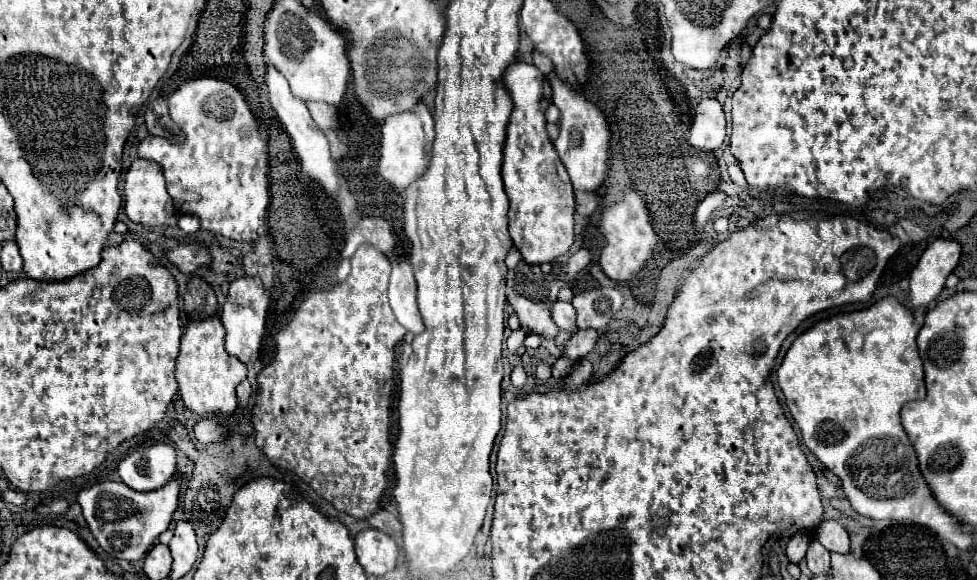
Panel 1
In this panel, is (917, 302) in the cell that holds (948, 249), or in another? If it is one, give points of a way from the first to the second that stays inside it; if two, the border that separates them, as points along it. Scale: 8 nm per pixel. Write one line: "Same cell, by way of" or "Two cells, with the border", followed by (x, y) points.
Same cell, by way of (933, 257)

